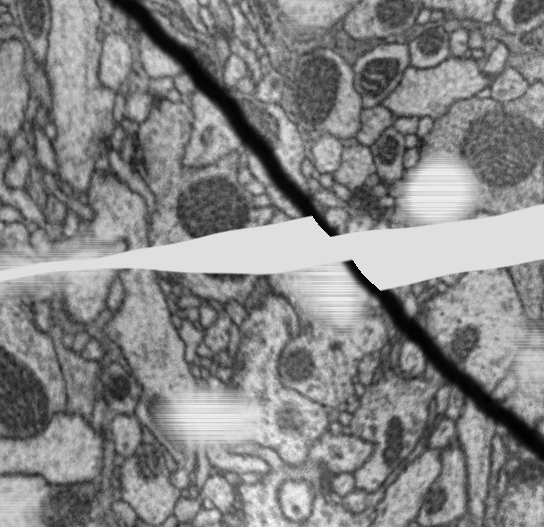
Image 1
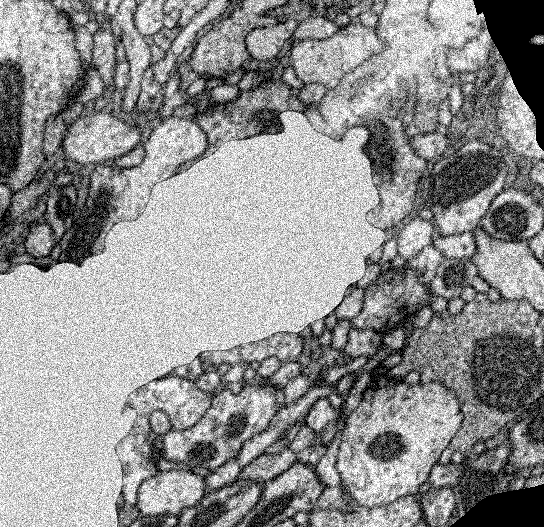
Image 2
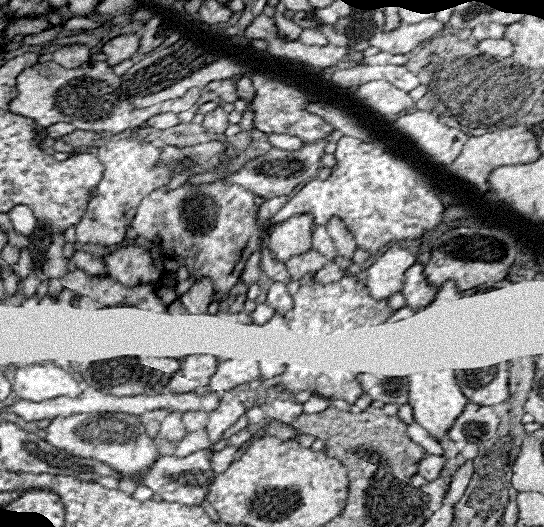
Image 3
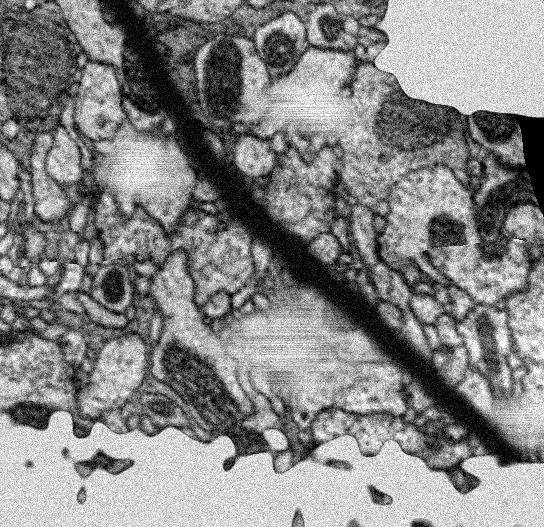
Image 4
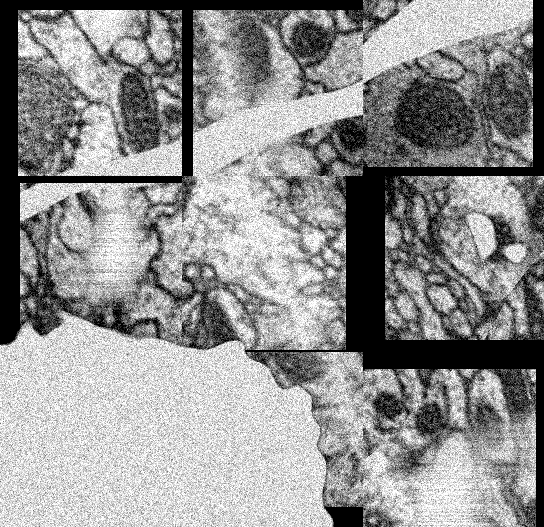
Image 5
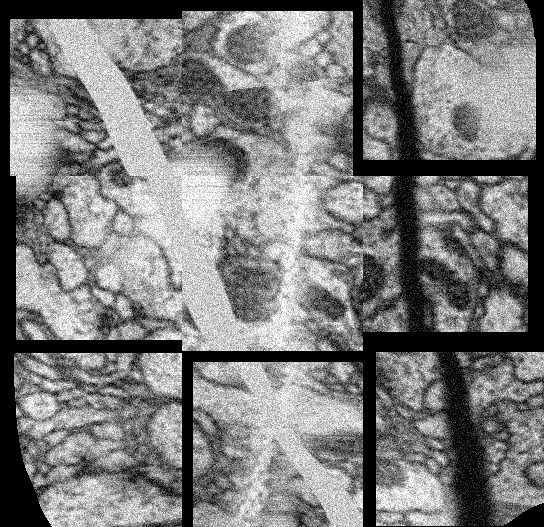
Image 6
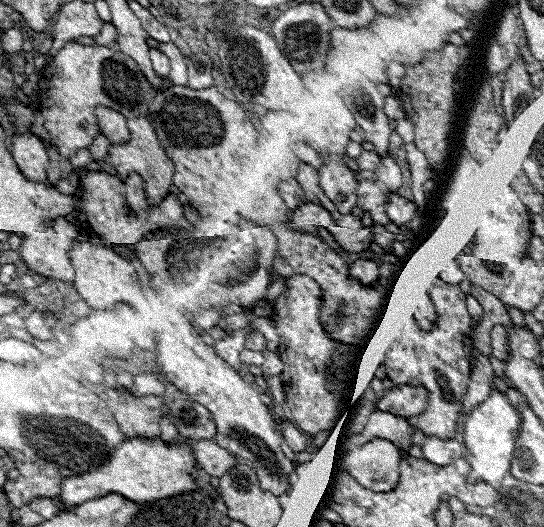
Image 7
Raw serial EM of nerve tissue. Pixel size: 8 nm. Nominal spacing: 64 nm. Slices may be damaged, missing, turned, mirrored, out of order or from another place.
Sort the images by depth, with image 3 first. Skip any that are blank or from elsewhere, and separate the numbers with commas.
3, 4, 5, 2, 6, 1, 7

